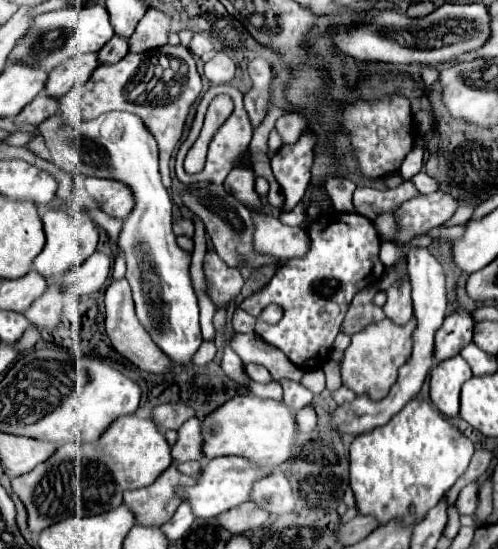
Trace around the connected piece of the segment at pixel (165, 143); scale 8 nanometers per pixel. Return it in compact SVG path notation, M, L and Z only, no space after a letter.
M162 45L162 47L156 47L152 51L128 53L124 59L120 59L114 65L100 65L92 73L92 77L86 81L86 85L76 85L76 87L72 87L72 91L68 91L66 95L60 97L58 113L66 117L64 125L68 125L68 119L70 119L70 123L80 125L80 121L94 119L94 117L98 117L102 113L108 113L108 111L130 111L130 113L138 115L142 119L142 123L148 127L148 131L154 135L156 143L158 143L162 183L164 183L164 187L171 187L172 176L168 165L170 165L172 153L174 153L174 149L176 149L176 145L178 145L178 141L182 137L190 107L192 107L192 103L198 101L200 93L202 93L202 79L200 79L198 71L196 71L196 61L194 61L192 53L186 47Z

